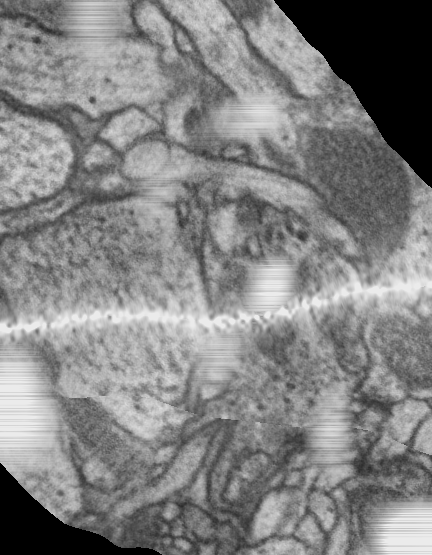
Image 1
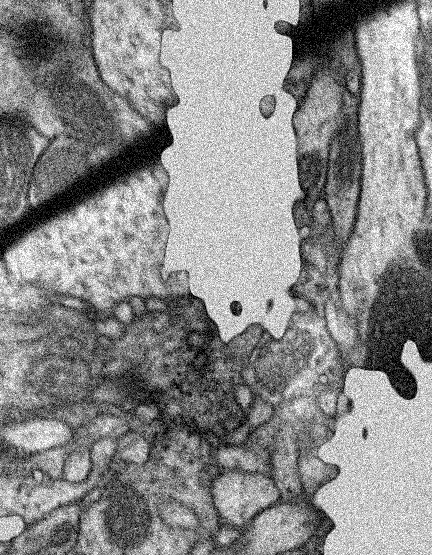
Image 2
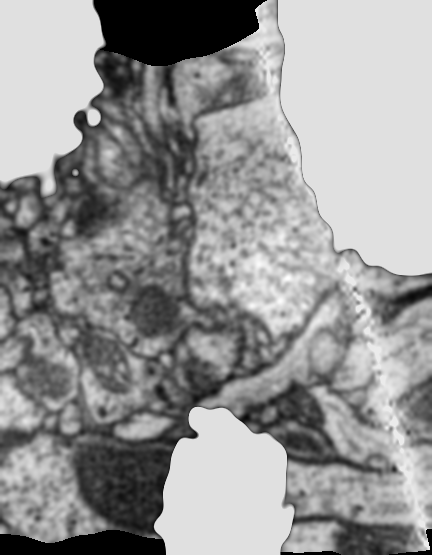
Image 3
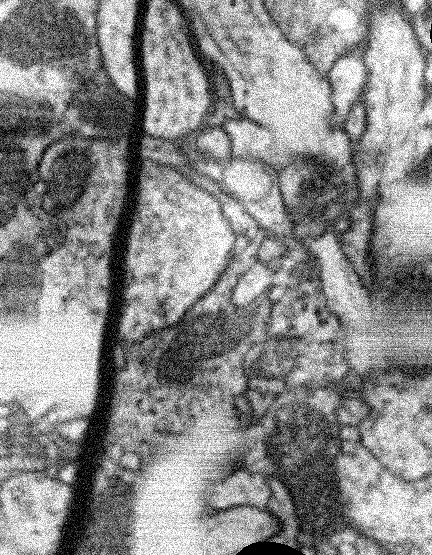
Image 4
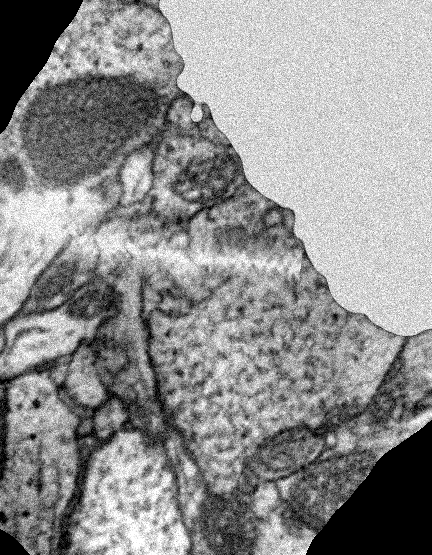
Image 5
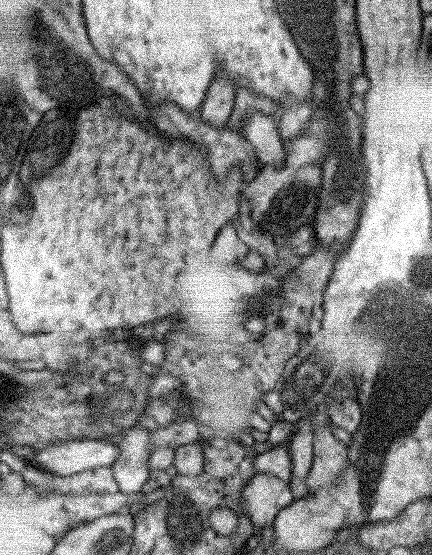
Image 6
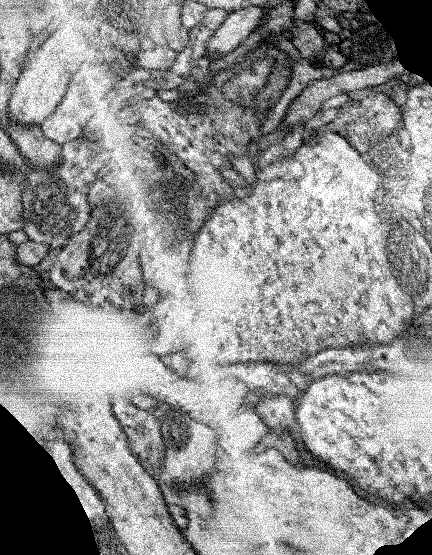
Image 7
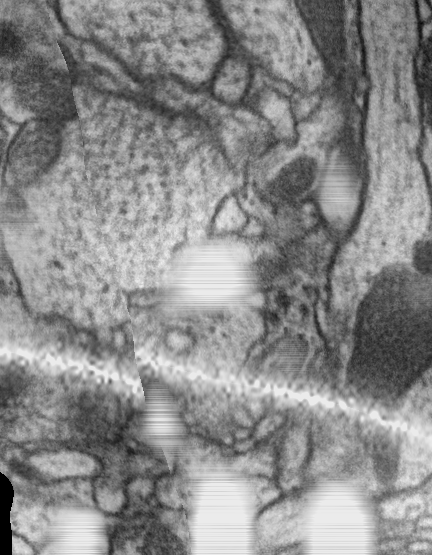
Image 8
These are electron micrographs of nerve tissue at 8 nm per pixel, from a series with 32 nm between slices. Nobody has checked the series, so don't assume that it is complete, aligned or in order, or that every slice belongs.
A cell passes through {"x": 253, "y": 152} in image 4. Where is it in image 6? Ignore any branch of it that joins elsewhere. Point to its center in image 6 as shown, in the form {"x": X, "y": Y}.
{"x": 260, "y": 128}

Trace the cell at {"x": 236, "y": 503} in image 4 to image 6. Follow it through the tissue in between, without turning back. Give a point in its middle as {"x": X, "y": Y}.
{"x": 261, "y": 500}

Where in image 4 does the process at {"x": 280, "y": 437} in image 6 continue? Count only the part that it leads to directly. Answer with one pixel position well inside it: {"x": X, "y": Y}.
{"x": 259, "y": 403}

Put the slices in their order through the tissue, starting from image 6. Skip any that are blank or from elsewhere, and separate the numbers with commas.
6, 8, 2, 5, 3, 7, 1, 4

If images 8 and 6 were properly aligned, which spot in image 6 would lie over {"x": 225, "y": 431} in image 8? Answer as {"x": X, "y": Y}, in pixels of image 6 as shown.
{"x": 246, "y": 434}

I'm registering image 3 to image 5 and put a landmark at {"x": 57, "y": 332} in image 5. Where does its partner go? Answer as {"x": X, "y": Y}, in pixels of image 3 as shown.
{"x": 336, "y": 417}

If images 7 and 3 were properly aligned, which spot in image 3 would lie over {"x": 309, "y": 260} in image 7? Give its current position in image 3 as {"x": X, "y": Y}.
{"x": 267, "y": 195}

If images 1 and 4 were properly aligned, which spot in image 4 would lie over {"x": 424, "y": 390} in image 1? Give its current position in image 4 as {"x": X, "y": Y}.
{"x": 278, "y": 481}

